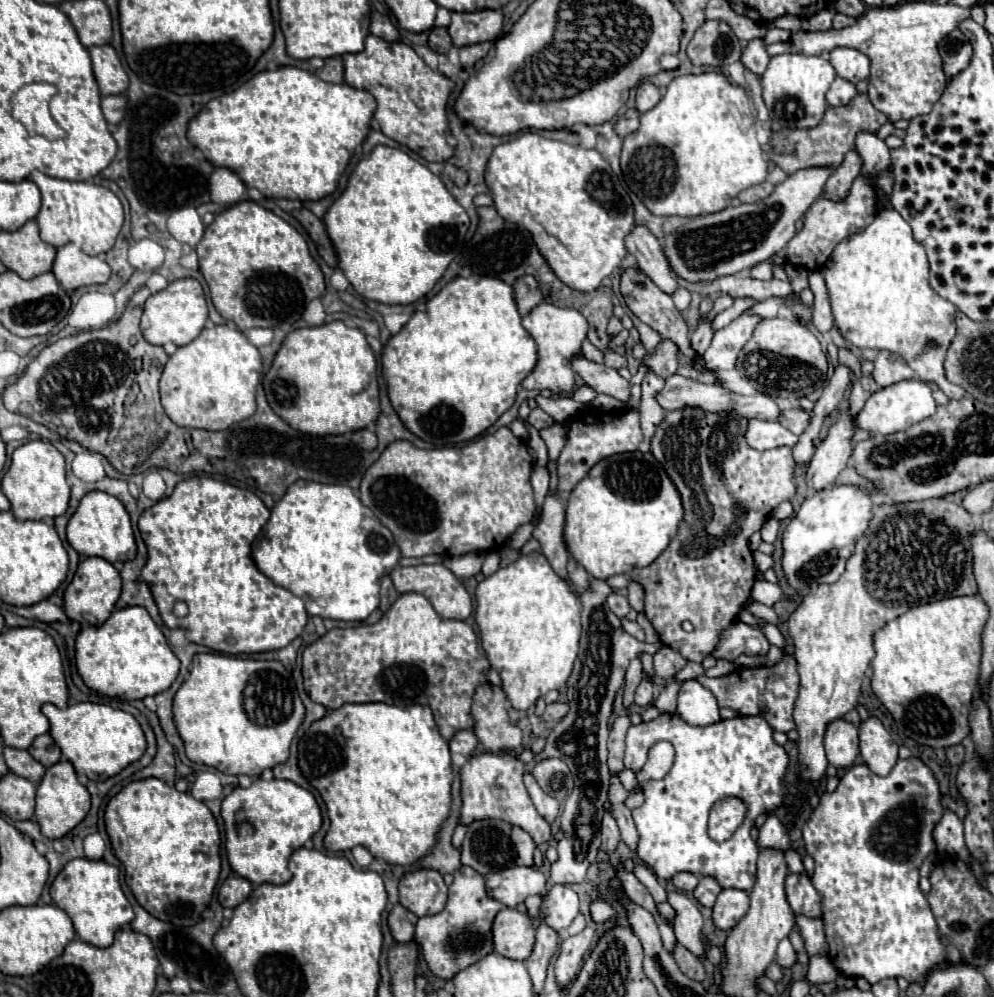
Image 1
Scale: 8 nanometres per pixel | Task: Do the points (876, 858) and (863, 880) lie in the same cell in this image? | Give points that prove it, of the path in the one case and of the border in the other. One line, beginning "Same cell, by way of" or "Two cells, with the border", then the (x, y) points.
Same cell, by way of (864, 868)

